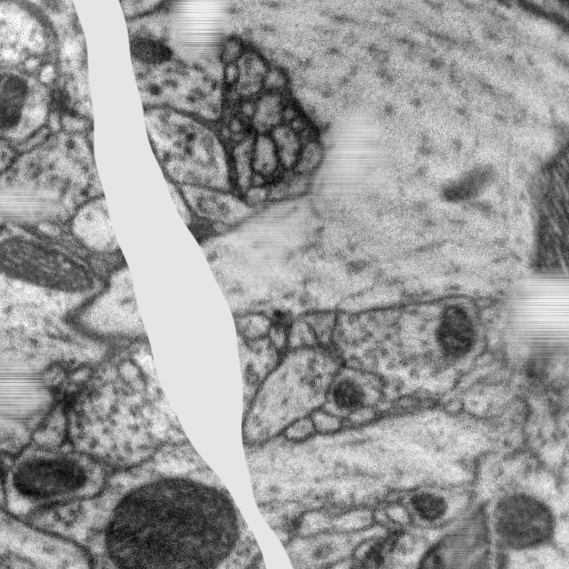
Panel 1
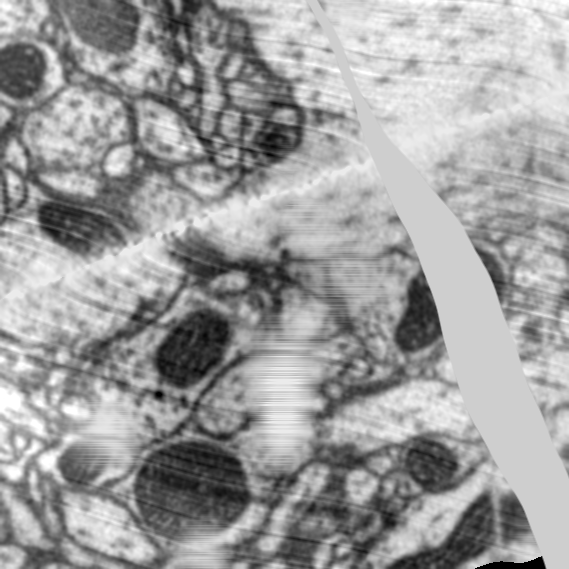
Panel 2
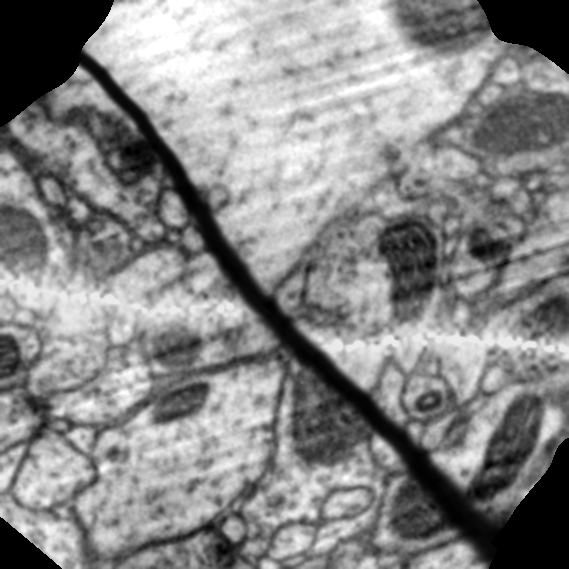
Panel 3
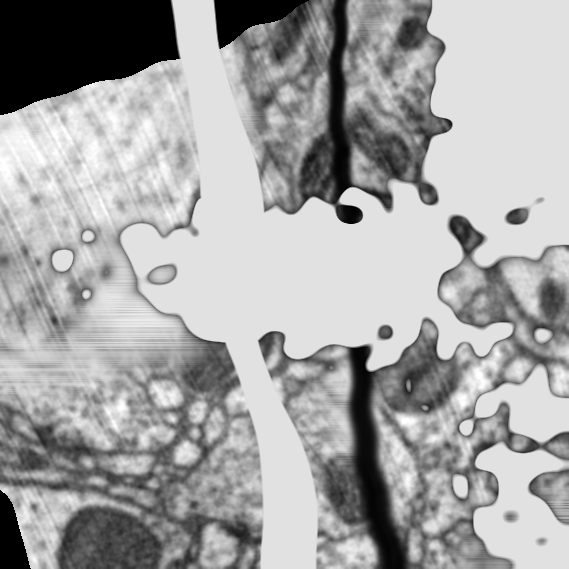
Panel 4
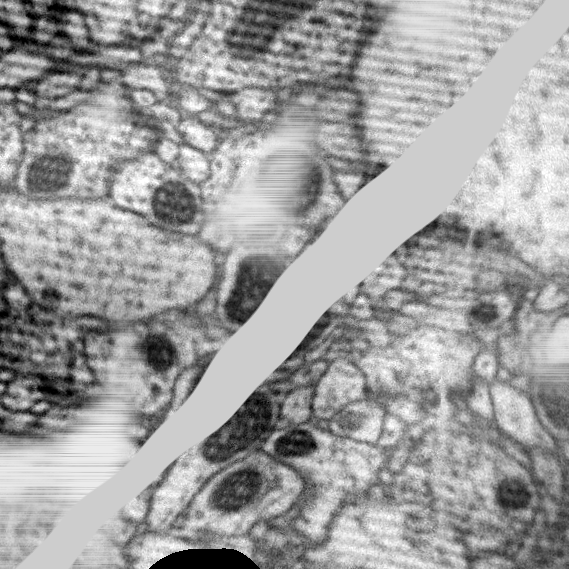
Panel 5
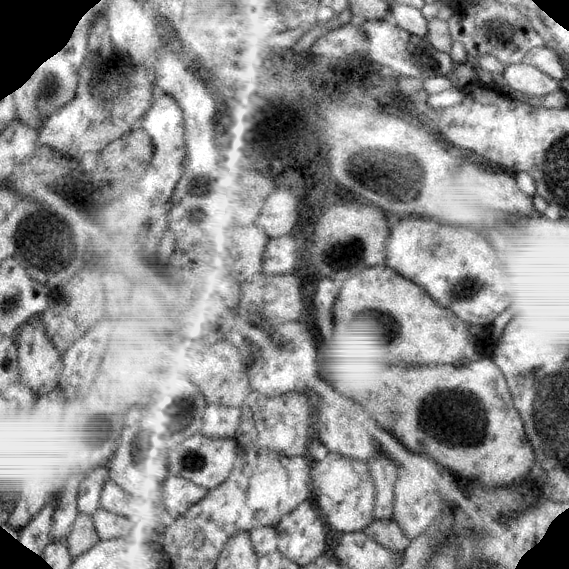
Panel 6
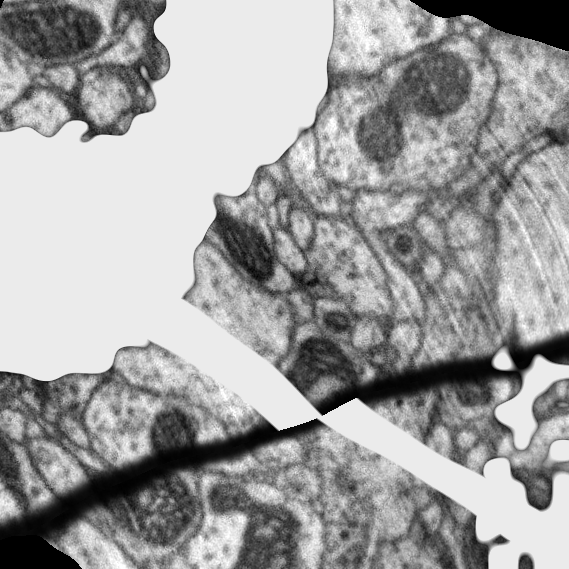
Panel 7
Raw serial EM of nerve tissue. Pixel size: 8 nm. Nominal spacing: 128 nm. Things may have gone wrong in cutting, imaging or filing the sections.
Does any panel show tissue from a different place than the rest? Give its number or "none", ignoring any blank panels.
6

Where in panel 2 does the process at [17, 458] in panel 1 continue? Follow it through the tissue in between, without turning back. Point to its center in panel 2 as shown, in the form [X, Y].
[75, 461]

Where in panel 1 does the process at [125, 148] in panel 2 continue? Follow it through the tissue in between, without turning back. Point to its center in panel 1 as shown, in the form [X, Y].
[98, 226]

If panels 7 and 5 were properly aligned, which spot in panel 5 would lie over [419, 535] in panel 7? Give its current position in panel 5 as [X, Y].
[484, 433]

